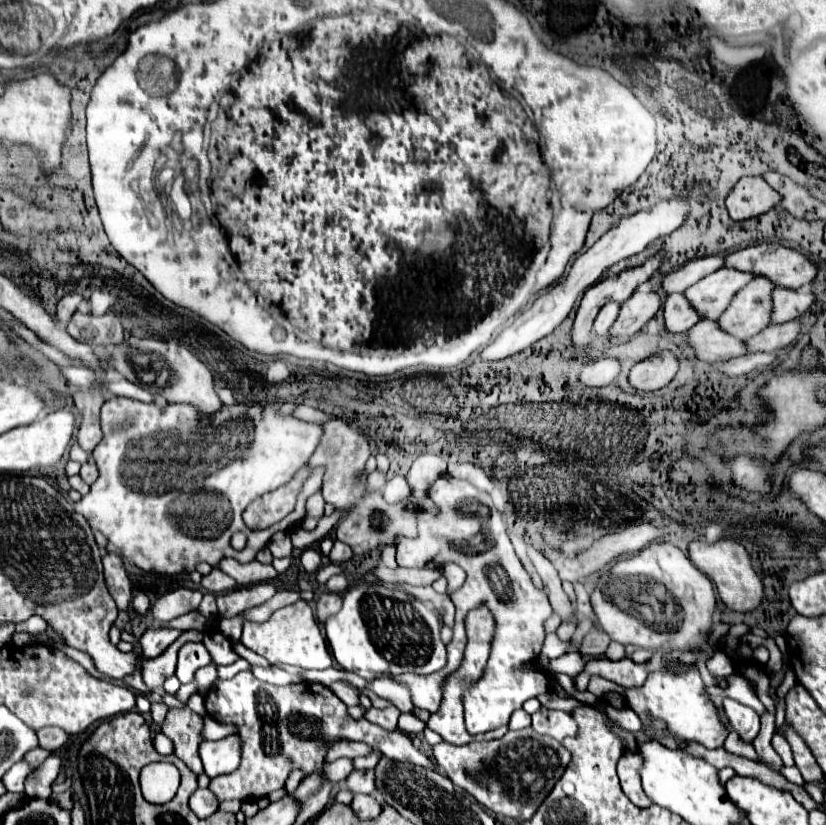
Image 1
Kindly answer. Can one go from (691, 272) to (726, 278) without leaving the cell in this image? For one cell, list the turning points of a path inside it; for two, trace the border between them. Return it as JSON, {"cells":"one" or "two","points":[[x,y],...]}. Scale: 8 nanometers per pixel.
{"cells":"two","points":[[684,292],[688,287],[697,283],[706,275],[718,271],[718,269],[722,269],[725,266]]}

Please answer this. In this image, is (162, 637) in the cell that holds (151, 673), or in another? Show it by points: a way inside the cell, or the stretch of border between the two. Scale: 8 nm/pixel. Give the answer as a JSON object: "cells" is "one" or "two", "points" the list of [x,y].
{"cells":"two","points":[[143,658],[158,657],[158,655],[161,655],[183,633]]}

